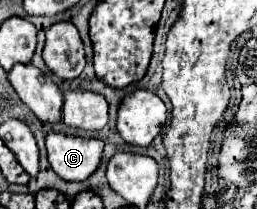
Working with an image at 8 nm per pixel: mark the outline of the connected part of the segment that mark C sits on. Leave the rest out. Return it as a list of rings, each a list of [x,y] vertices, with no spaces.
[[[47,134],[47,154],[53,172],[67,182],[85,182],[99,166],[103,140],[67,134]]]

